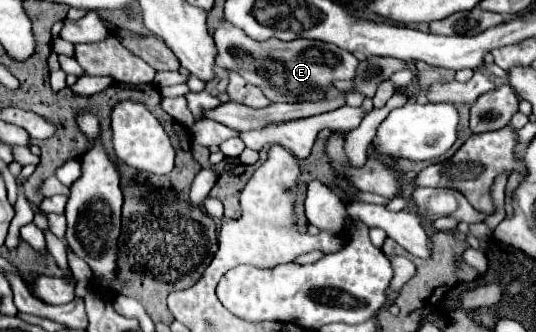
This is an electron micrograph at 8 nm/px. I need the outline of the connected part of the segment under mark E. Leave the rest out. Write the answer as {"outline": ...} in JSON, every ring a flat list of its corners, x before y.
{"outline":[[224,23,214,31,214,43,218,49,216,67,240,73,246,81,260,87,272,103,300,103,326,99,324,89,330,87,334,81,352,79,360,63,354,53,326,41,280,41,274,37,266,41,254,41,242,29,230,23]]}

